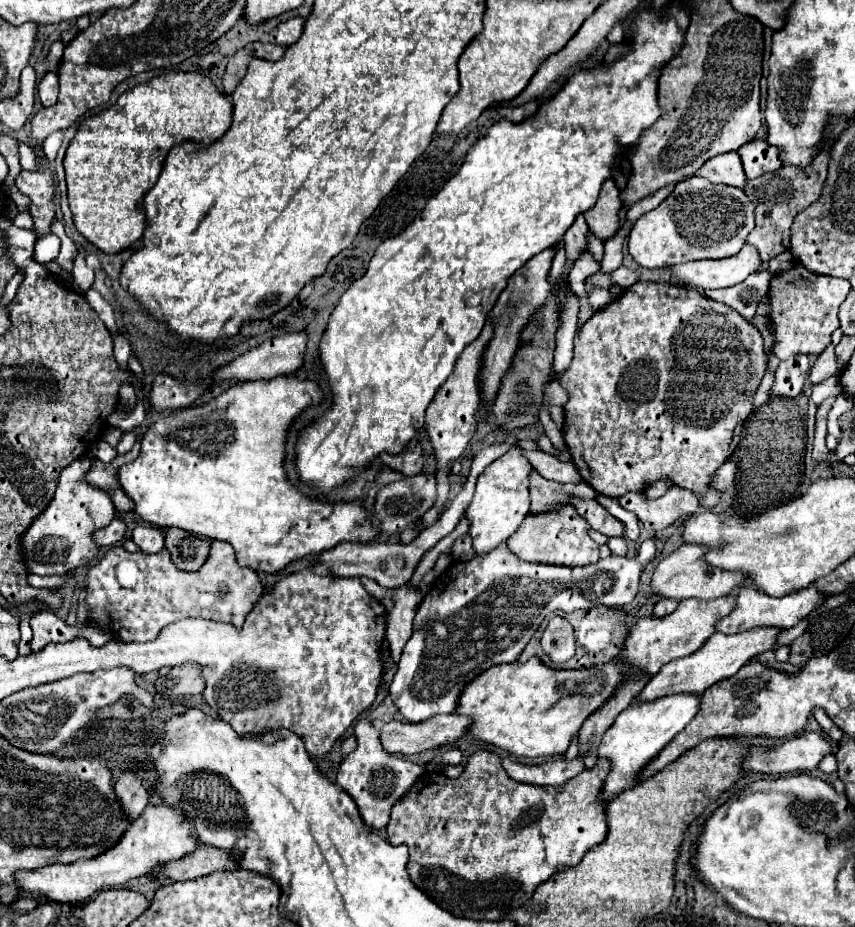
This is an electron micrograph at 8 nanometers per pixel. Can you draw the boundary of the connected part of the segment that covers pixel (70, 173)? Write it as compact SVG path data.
M168 72L152 78L124 92L110 110L86 118L64 156L76 230L106 254L130 248L148 226L142 198L156 184L170 148L188 140L208 146L222 138L230 122L230 100L198 72Z

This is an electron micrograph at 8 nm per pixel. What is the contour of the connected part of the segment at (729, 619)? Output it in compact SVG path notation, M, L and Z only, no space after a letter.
M816 586L804 588L800 592L782 596L782 598L772 598L764 592L752 590L752 588L740 588L738 596L736 596L736 608L732 614L728 614L726 618L722 618L716 626L718 632L722 634L738 634L744 630L752 630L758 626L776 626L776 628L792 628L796 624L800 624L806 616L810 616L814 610L822 608L826 602L826 594L822 594Z

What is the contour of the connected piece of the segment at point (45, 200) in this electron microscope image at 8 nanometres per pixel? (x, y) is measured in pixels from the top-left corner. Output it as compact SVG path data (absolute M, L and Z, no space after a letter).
M40 166L38 172L20 172L16 178L16 186L20 188L22 194L26 194L32 200L30 214L34 216L36 236L48 234L52 218L54 218L52 172L44 166Z

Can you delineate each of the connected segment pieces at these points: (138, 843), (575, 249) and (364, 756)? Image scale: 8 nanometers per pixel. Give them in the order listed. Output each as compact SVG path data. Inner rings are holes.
M148 804L146 810L134 820L122 840L102 856L92 860L78 860L74 864L52 864L38 872L16 872L16 882L32 898L50 898L54 902L86 902L96 892L122 886L134 878L148 876L154 868L180 860L200 846L192 820L178 808L162 804Z
M582 214L568 228L568 232L564 236L564 248L566 248L566 266L564 266L560 280L566 288L570 288L570 280L568 280L570 270L574 266L574 262L580 258L580 254L588 250L588 226L586 226L586 220L584 220Z
M360 720L356 724L356 738L358 738L358 748L354 752L350 752L344 758L344 762L340 764L336 782L356 802L364 824L370 830L380 830L388 824L390 810L396 804L396 800L400 800L404 796L404 792L408 792L408 788L418 780L418 776L424 772L424 768L414 762L388 754L378 740L376 728L368 720Z

